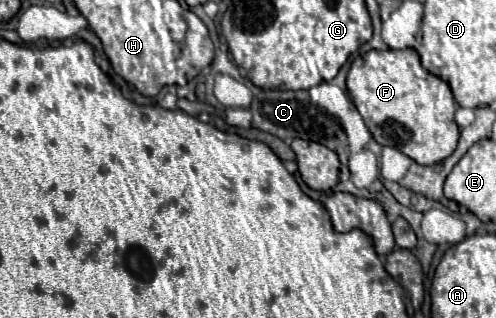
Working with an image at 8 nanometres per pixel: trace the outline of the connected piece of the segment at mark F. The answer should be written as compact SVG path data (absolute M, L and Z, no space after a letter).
M370 50L358 56L348 72L348 94L382 146L398 148L418 164L436 164L456 150L456 100L444 78L424 70L416 50Z

